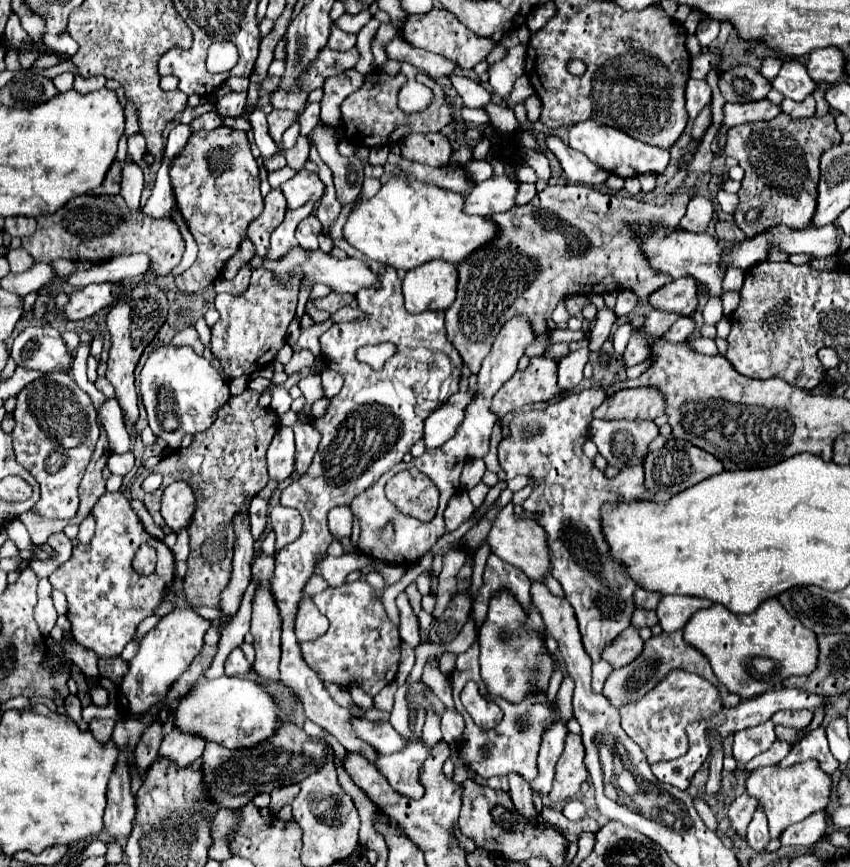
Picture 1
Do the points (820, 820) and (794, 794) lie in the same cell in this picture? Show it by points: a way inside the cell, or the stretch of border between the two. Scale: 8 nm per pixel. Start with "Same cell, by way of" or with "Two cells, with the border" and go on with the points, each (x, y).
Two cells, with the border (780, 838), (787, 827), (808, 819), (809, 815), (817, 811), (826, 809)

